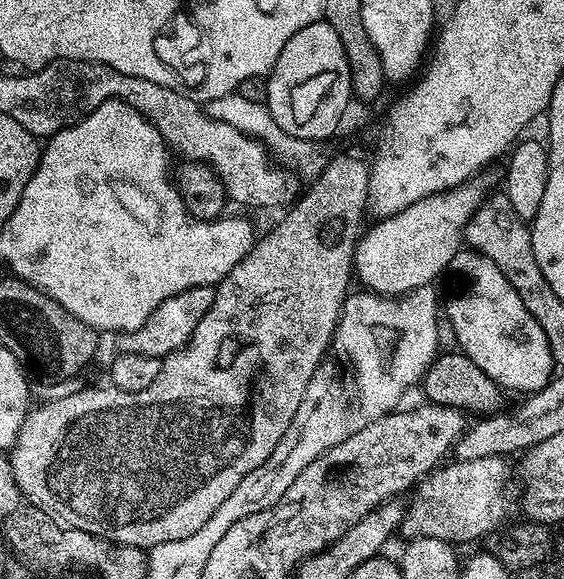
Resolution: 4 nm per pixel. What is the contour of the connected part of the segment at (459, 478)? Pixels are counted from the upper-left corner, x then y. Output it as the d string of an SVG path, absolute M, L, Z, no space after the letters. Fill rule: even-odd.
M494 455L480 459L461 459L451 461L448 467L440 466L431 471L418 484L415 496L405 507L405 514L401 524L401 531L407 537L437 537L441 541L452 545L471 543L474 539L482 540L492 531L500 530L508 522L511 510L516 510L517 503L511 500L511 467L506 458Z

